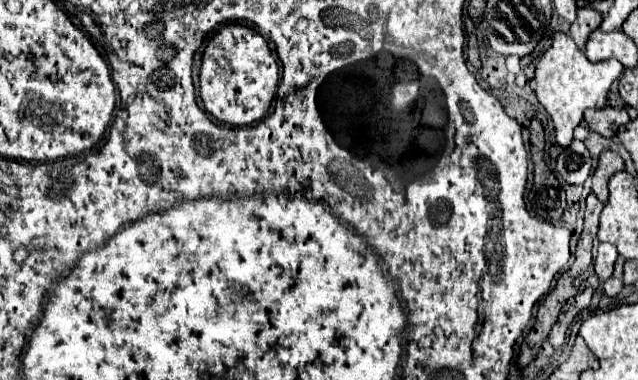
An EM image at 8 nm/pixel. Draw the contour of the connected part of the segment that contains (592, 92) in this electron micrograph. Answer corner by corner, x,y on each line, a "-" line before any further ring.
566,33
554,35
552,47
542,55
536,65
536,97
552,117
558,145
568,147
572,143
572,131
580,125
582,115
588,107
606,107
606,95
610,91
610,85
620,77
622,69
622,63
616,59
590,63
584,51
576,47
572,37
568,37

